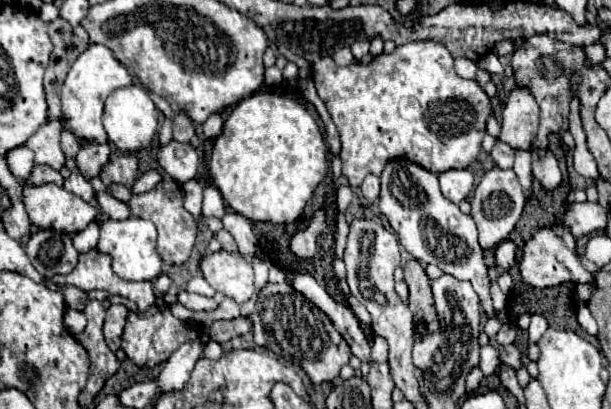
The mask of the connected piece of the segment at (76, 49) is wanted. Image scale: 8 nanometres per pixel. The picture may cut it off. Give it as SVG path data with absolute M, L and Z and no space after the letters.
M60 17L48 23L48 35L54 45L52 55L50 55L50 63L48 63L46 75L44 75L48 117L62 119L60 91L62 91L64 79L66 79L72 63L80 57L82 51L88 49L90 41L88 41L88 33L80 25L72 27L70 23L62 21Z

